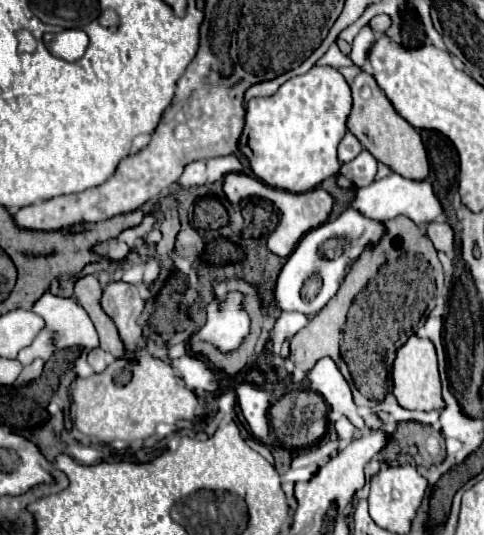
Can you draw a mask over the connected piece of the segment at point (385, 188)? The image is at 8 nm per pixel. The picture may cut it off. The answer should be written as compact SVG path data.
M389 173L387 177L383 177L379 181L373 181L367 187L357 189L349 207L357 209L363 217L377 219L377 221L391 219L391 213L399 213L399 215L409 217L421 231L425 231L425 227L429 223L433 223L437 217L443 215L441 201L437 199L429 181L411 181L411 179L405 179L397 173Z

